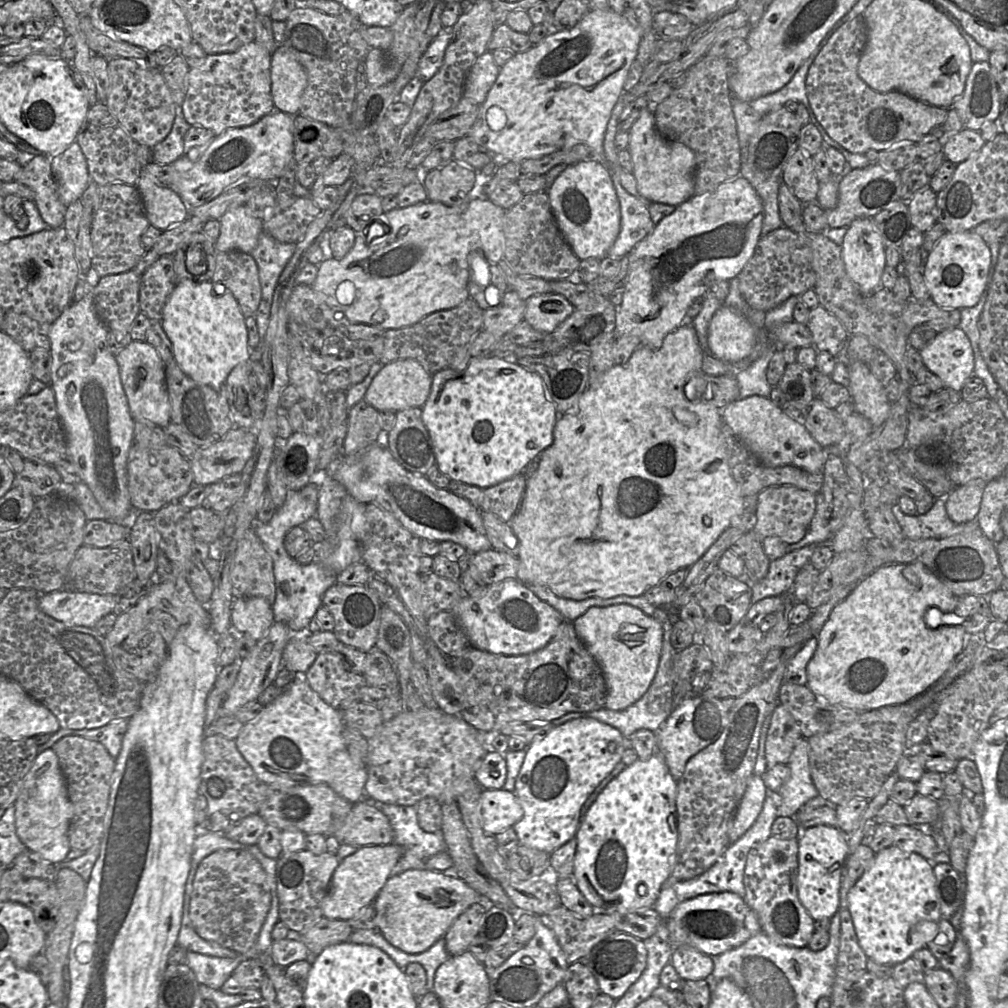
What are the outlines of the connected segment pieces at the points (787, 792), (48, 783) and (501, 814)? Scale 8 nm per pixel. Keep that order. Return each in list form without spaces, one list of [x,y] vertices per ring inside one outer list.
[[[801,738],[788,762],[790,774],[778,794],[778,816],[794,817],[810,799],[819,795],[810,775],[809,743]]]
[[[53,749],[37,755],[23,781],[14,806],[16,832],[26,848],[54,865],[65,861],[71,850],[68,830],[73,817],[73,806],[68,798],[66,781]]]
[[[483,789],[479,812],[481,827],[493,836],[513,827],[523,817],[523,808],[514,792],[502,789]]]

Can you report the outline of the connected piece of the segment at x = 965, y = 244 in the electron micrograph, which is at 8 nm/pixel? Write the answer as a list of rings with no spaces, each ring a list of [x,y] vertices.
[[[972,230],[946,232],[929,252],[923,268],[930,298],[941,308],[975,306],[986,288],[990,265],[991,250],[981,236]]]

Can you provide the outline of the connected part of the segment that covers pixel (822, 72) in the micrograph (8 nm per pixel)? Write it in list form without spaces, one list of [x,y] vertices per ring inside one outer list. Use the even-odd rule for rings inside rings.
[[[863,16],[842,24],[828,39],[812,63],[806,78],[810,106],[827,134],[851,153],[865,154],[868,150],[883,151],[903,143],[918,143],[936,126],[942,126],[948,109],[935,107],[901,92],[878,93],[858,75],[858,64],[867,43],[867,28]]]

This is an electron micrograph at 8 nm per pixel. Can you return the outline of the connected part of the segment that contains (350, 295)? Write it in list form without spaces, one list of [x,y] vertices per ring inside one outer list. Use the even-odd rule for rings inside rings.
[[[476,192],[473,195],[473,199],[471,199],[468,203],[467,207],[452,207],[441,202],[432,201],[417,203],[405,208],[396,207],[389,212],[384,212],[377,216],[377,219],[380,220],[380,222],[383,222],[386,226],[386,230],[383,230],[383,234],[381,234],[379,237],[373,237],[367,241],[366,232],[364,230],[356,232],[354,244],[344,258],[335,259],[333,257],[326,256],[325,259],[318,265],[317,275],[312,284],[312,288],[330,307],[341,312],[351,323],[367,324],[383,330],[400,329],[411,326],[431,313],[454,308],[469,298],[468,281],[471,277],[471,273],[474,277],[477,275],[477,273],[489,274],[489,271],[487,270],[485,272],[483,270],[483,266],[480,267],[478,263],[475,264],[474,271],[471,271],[472,254],[480,252],[482,254],[481,257],[485,259],[489,266],[497,265],[503,257],[505,258],[503,218],[506,211],[507,210],[504,210],[502,207],[496,205],[483,195],[477,195]]]

